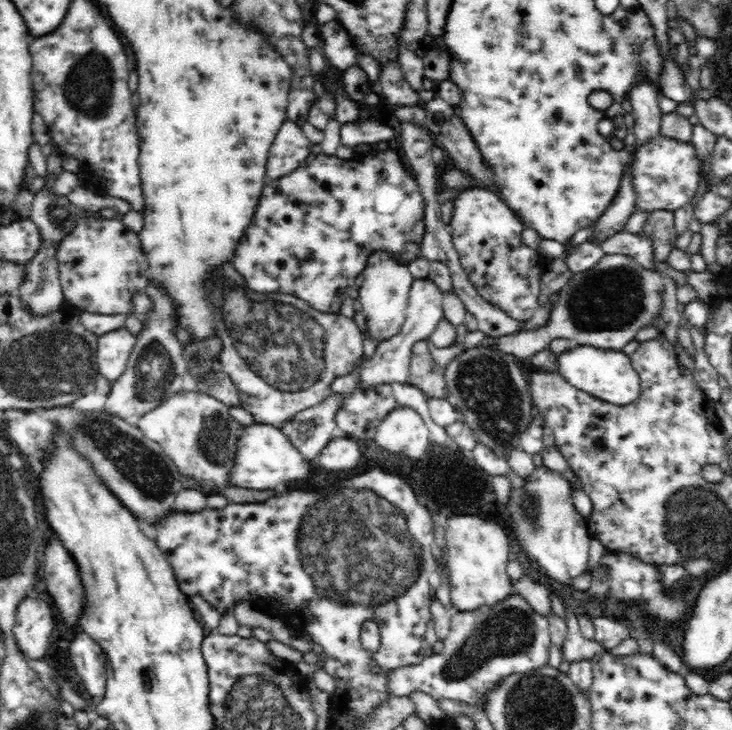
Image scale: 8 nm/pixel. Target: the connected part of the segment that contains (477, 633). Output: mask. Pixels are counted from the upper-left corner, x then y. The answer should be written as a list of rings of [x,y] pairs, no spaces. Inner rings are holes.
[[[514,593],[491,607],[472,612],[454,611],[449,633],[438,656],[384,671],[385,690],[392,696],[421,690],[434,700],[457,700],[484,709],[479,696],[504,675],[533,670],[548,662],[551,634],[548,619],[535,611],[524,597]]]

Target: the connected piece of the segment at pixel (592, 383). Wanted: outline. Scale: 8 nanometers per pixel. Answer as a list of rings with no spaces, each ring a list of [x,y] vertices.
[[[572,345],[567,351],[557,356],[557,372],[562,374],[572,386],[587,391],[600,401],[613,405],[632,404],[641,389],[639,374],[632,367],[631,359],[623,351],[596,349],[592,346]]]

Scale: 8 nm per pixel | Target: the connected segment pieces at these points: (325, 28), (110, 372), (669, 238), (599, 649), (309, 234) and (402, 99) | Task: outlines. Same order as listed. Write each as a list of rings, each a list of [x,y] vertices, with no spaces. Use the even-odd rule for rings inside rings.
[[[336,18],[319,26],[318,36],[329,65],[343,71],[357,64],[355,43]]]
[[[121,327],[98,337],[98,374],[114,382],[126,369],[137,337]]]
[[[654,210],[647,216],[643,234],[651,239],[656,262],[665,262],[675,248],[674,213],[668,210]]]
[[[565,603],[564,608],[567,612],[567,633],[563,644],[563,658],[566,662],[580,662],[580,660],[594,659],[598,654],[605,652],[600,642],[594,639],[586,639],[582,635],[577,617],[579,612],[576,612],[572,607],[568,607]]]
[[[389,149],[387,151],[379,151],[375,155],[370,155],[368,158],[361,158],[360,160],[340,160],[335,154],[326,155],[325,153],[320,154],[308,154],[308,156],[300,163],[300,166],[296,170],[290,171],[288,174],[281,175],[277,180],[268,179],[265,187],[261,191],[261,197],[255,209],[255,216],[250,226],[247,228],[246,233],[242,240],[238,244],[234,252],[233,265],[235,269],[244,277],[250,289],[256,292],[282,292],[282,294],[292,294],[292,296],[300,296],[304,298],[306,302],[310,302],[312,308],[316,308],[319,312],[337,314],[340,313],[340,307],[345,298],[308,298],[314,290],[310,284],[308,288],[308,282],[314,282],[322,272],[326,270],[332,270],[334,274],[334,280],[332,280],[332,288],[326,290],[328,296],[330,292],[332,294],[340,294],[346,288],[354,288],[354,280],[356,280],[360,273],[363,272],[365,268],[365,260],[368,258],[369,254],[376,249],[387,249],[394,254],[394,257],[398,258],[398,261],[404,264],[412,264],[416,258],[420,258],[420,242],[424,236],[424,197],[420,193],[420,187],[418,183],[414,181],[414,177],[411,176],[410,169],[404,162],[401,152]]]
[[[398,58],[379,66],[379,82],[382,94],[393,109],[402,106],[419,106],[421,98],[406,80]]]

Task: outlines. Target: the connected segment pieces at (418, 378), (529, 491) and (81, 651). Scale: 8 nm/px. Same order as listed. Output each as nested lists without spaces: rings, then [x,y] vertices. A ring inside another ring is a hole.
[[[418,340],[412,346],[409,383],[423,390],[428,397],[444,399],[447,394],[445,368],[434,362],[424,340]]]
[[[544,465],[534,467],[533,472],[523,479],[524,486],[511,488],[504,516],[528,558],[539,564],[550,579],[570,586],[572,579],[588,571],[591,539],[586,518],[570,500],[571,482]]]
[[[82,630],[74,635],[70,643],[70,658],[86,688],[87,697],[93,702],[100,700],[107,680],[105,656],[101,646]]]

